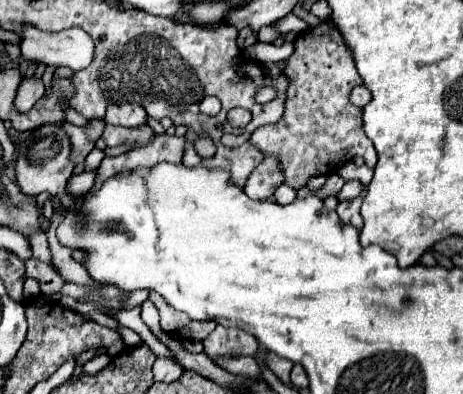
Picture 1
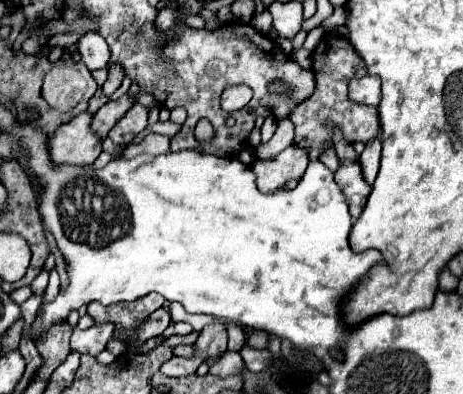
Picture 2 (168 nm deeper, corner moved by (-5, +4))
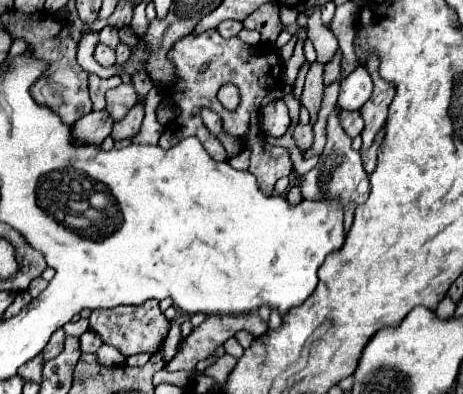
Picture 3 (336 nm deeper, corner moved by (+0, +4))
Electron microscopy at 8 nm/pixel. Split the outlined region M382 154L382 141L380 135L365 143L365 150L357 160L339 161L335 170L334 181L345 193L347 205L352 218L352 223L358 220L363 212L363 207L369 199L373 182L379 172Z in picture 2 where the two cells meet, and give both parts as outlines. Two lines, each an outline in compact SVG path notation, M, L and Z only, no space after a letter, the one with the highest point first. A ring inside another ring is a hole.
M377 135L375 138L372 138L372 141L365 143L365 150L358 156L363 176L369 185L373 185L379 172L381 154L382 141L380 135Z
M340 159L339 167L334 173L334 181L341 187L342 193L345 193L352 223L356 222L372 190L372 185L369 185L363 176L359 159Z

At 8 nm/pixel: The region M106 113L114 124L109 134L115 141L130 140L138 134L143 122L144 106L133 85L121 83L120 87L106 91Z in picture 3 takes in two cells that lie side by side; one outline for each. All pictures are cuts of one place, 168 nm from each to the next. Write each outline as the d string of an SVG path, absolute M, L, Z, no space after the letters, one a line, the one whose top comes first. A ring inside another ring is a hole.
M121 83L120 87L106 91L106 113L110 115L113 122L120 121L128 114L129 110L140 101L133 85Z
M137 102L128 114L120 121L114 122L111 134L109 134L115 141L130 140L133 136L138 134L141 124L143 122L144 106Z

